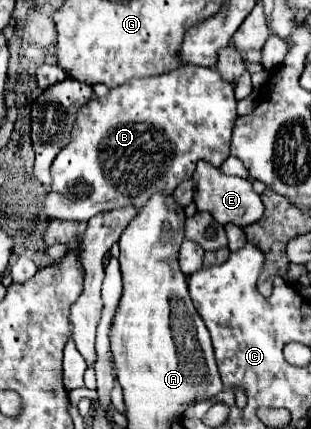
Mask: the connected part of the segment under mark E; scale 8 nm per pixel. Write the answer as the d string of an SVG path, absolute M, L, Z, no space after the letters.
M199 161L197 169L193 173L193 183L195 183L195 205L197 205L197 209L211 213L213 219L221 225L235 223L239 227L245 227L245 225L253 225L263 215L261 197L253 191L253 185L249 179L225 175L217 167L213 167L211 163Z

